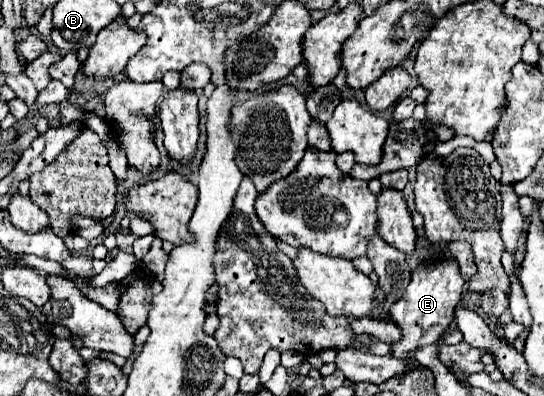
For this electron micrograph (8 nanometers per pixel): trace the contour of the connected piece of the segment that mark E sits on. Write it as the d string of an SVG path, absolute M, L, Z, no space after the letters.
M451 256L439 258L437 262L433 262L429 266L417 266L413 270L411 282L405 288L403 296L397 300L397 304L393 304L389 308L389 312L393 316L393 324L403 332L401 342L393 344L393 356L397 356L405 362L411 362L413 350L439 342L441 334L445 334L445 328L453 320L455 306L459 304L461 294L463 294L463 284L465 284L465 278L459 272L457 260L453 260Z

